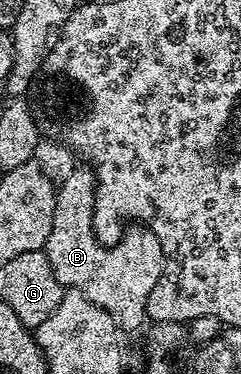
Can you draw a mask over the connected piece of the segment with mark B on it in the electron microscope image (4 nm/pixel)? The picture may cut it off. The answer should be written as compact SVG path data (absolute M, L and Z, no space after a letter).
M79 165L57 187L57 201L55 203L55 221L51 225L51 233L47 237L43 248L47 261L51 261L51 269L55 269L55 277L61 282L62 288L72 289L83 293L95 305L99 305L115 320L122 332L140 332L147 323L147 297L151 297L151 289L161 276L162 265L150 267L136 267L127 265L121 255L107 253L97 247L97 238L93 232L93 205L95 175L88 166Z

